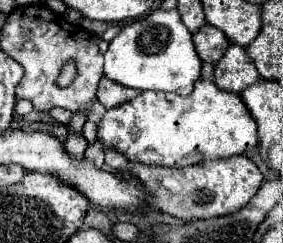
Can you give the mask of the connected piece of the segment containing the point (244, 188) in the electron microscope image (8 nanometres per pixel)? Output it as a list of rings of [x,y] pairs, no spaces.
[[[109,148],[105,152],[105,164],[115,168],[117,172],[127,170],[137,178],[141,178],[145,188],[153,194],[153,206],[181,220],[205,220],[205,218],[233,214],[241,210],[255,196],[255,192],[263,182],[263,174],[259,172],[257,164],[241,154],[231,158],[205,160],[201,164],[187,168],[165,168],[157,164],[133,162],[127,156],[119,154],[115,148]]]

